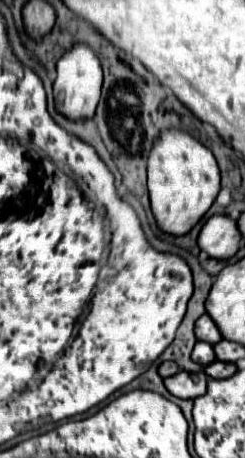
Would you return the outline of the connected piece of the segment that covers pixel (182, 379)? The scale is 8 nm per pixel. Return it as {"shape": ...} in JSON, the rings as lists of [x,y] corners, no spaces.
{"shape":[[[177,372],[175,376],[165,378],[167,390],[177,398],[199,398],[207,392],[205,372]]]}

